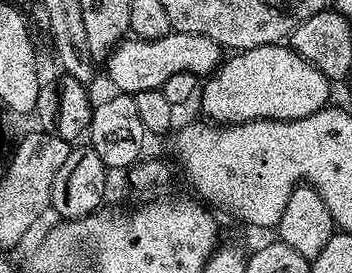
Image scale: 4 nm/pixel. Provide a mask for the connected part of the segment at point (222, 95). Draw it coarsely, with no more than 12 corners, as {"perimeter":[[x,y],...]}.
{"perimeter":[[279,42],[238,50],[201,85],[219,126],[299,120],[332,82]]}

